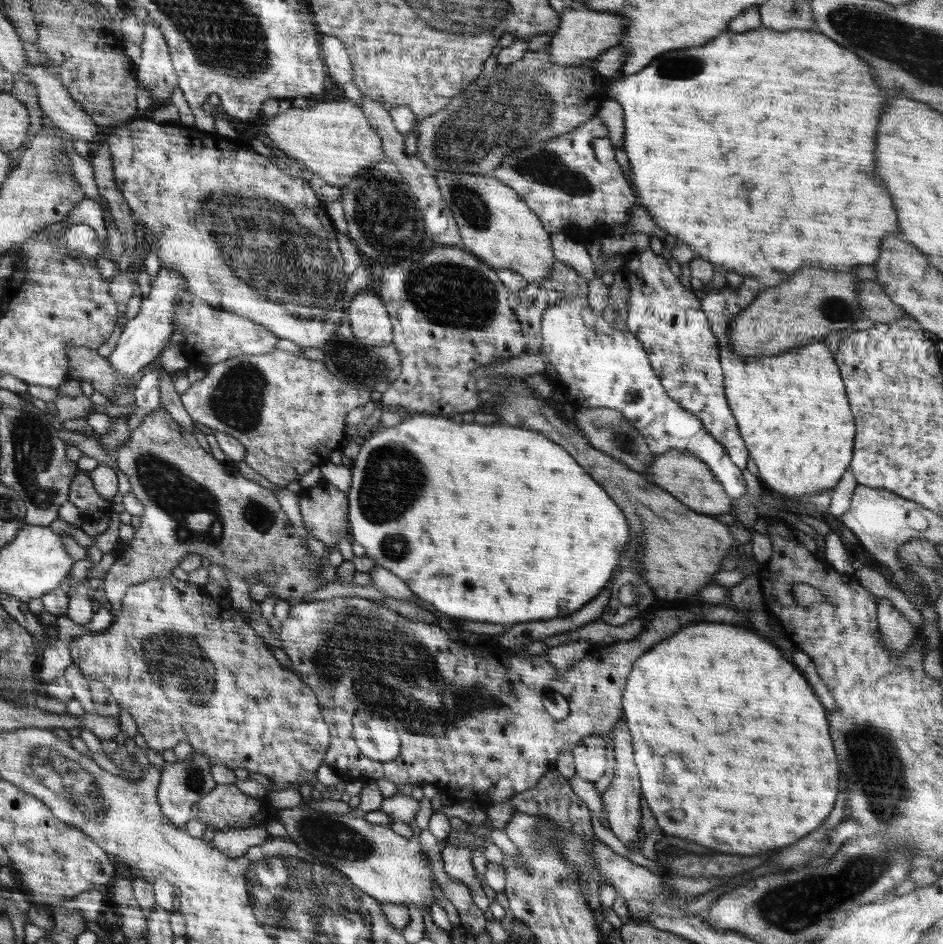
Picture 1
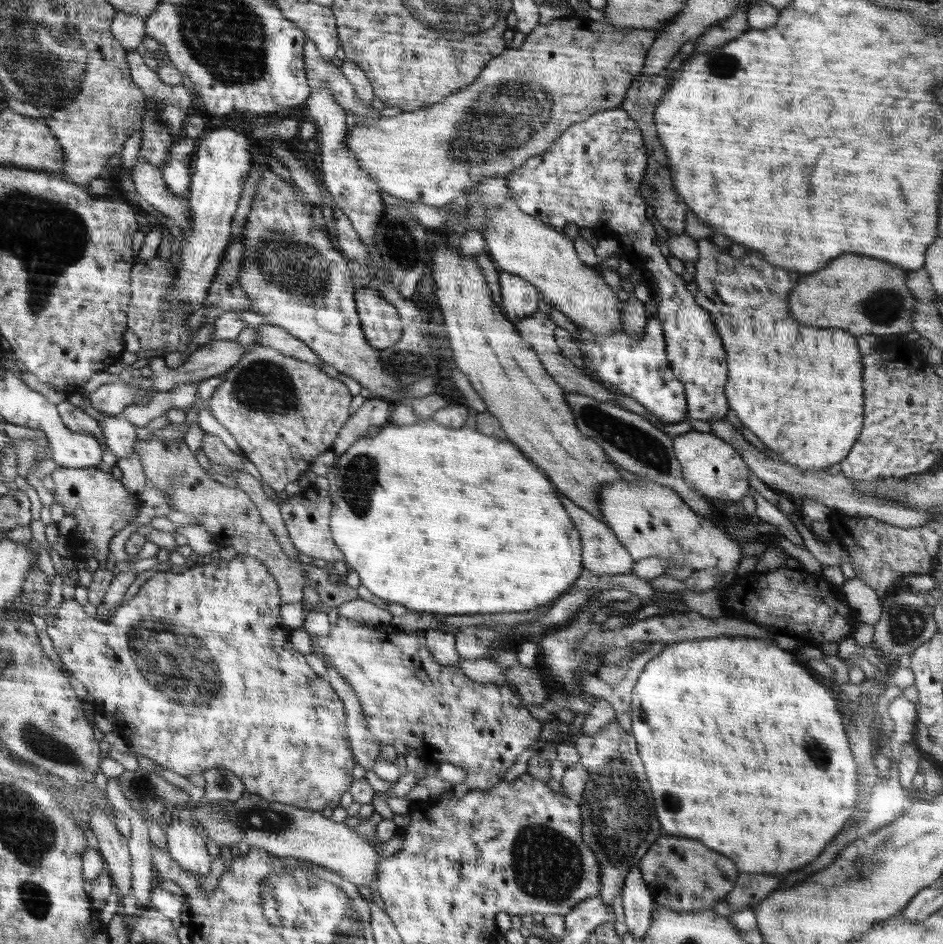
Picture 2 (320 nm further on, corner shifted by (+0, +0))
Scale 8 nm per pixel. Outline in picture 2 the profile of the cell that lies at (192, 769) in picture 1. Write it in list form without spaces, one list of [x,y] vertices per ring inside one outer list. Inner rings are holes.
[[[176,817],[170,826],[164,826],[164,833],[167,838],[167,850],[169,855],[172,856],[182,868],[187,869],[188,872],[197,874],[198,876],[204,876],[205,878],[208,872],[210,872],[212,857],[209,855],[206,837],[200,829],[192,825],[191,821],[182,822]]]

